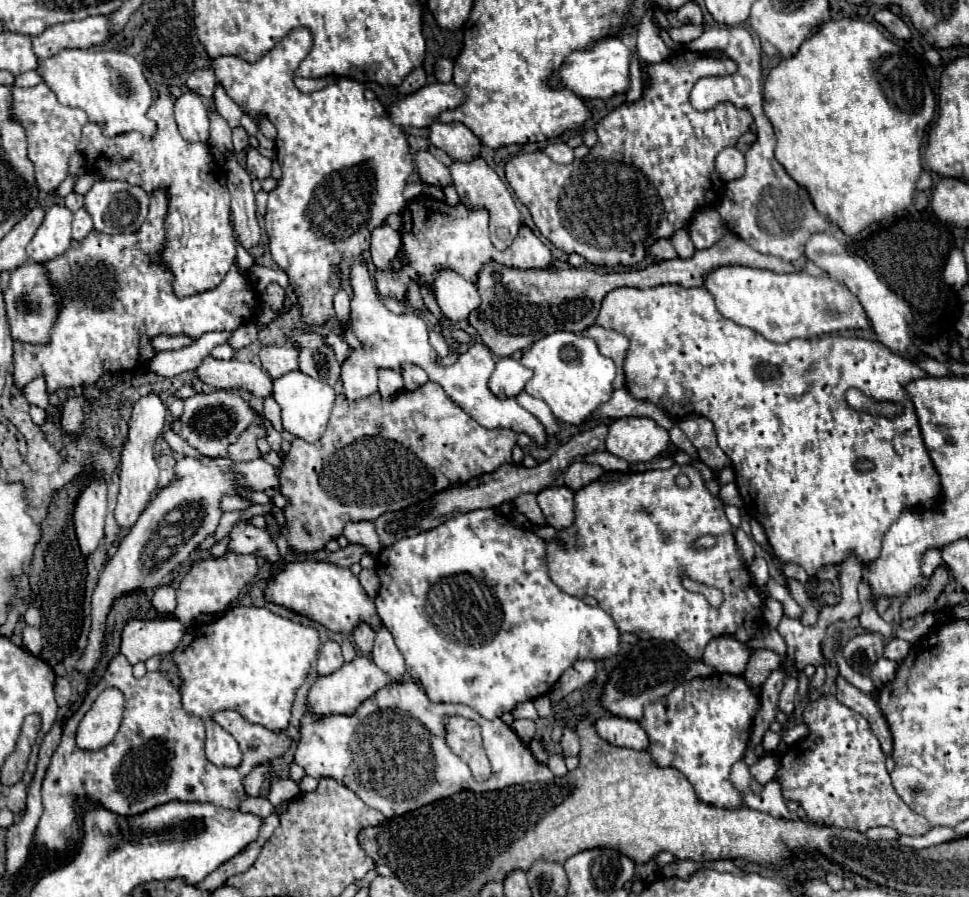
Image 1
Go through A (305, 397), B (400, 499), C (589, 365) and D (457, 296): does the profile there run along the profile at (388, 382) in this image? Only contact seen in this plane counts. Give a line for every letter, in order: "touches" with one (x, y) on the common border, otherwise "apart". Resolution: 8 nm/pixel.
A: apart
B: touches (389, 398)
C: apart
D: apart

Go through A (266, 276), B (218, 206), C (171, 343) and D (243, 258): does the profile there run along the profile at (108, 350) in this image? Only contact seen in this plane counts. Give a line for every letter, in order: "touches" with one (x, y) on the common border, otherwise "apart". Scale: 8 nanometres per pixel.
A: touches (254, 288)
B: touches (166, 247)
C: touches (168, 335)
D: touches (239, 268)

